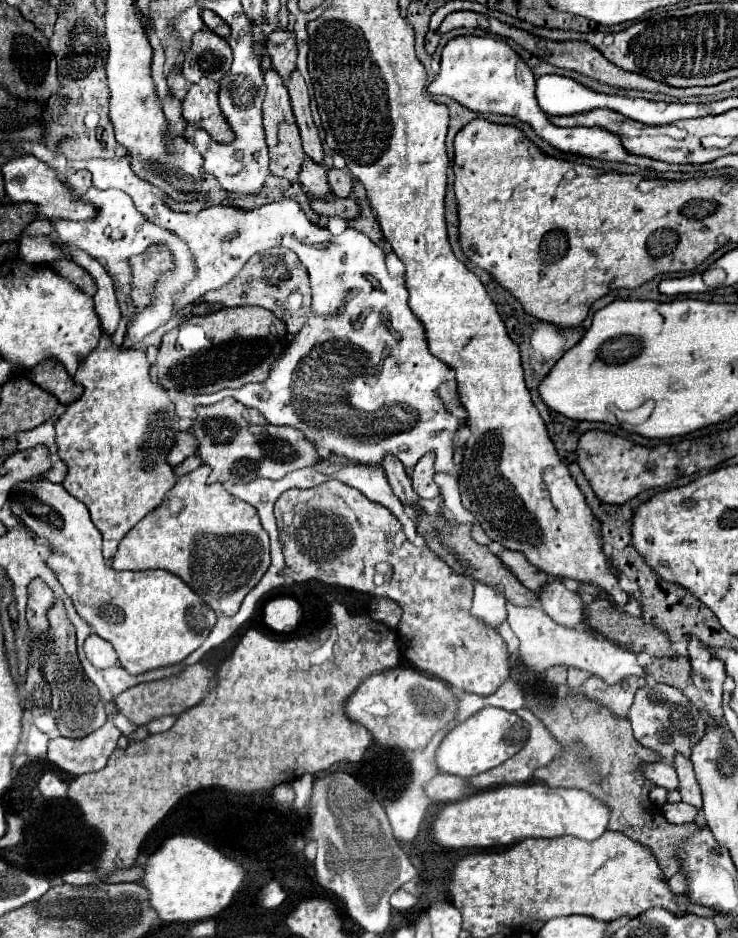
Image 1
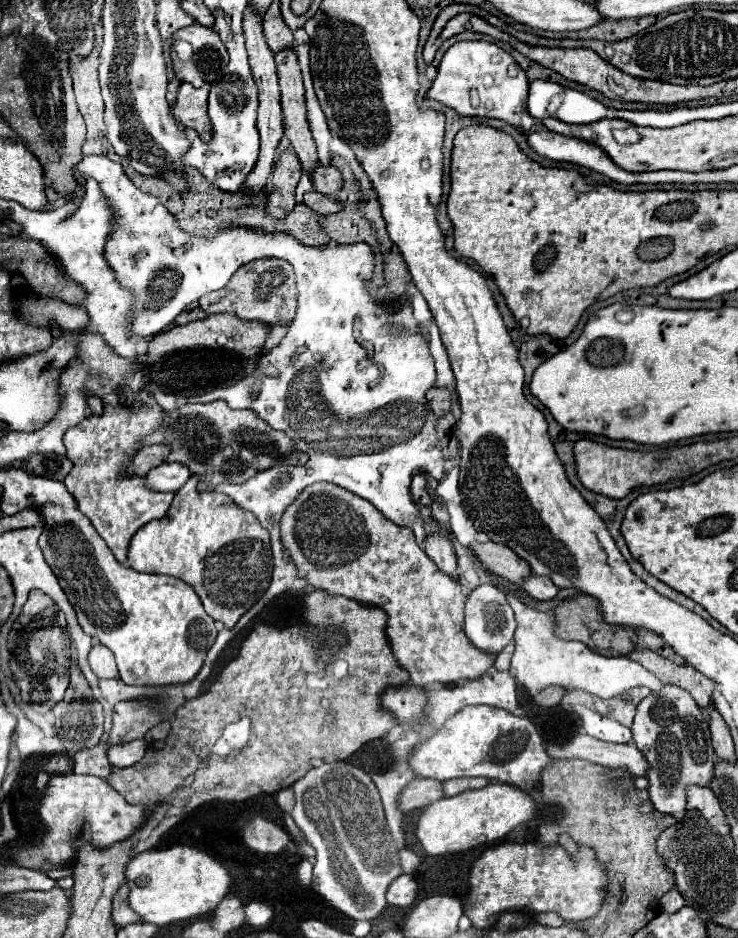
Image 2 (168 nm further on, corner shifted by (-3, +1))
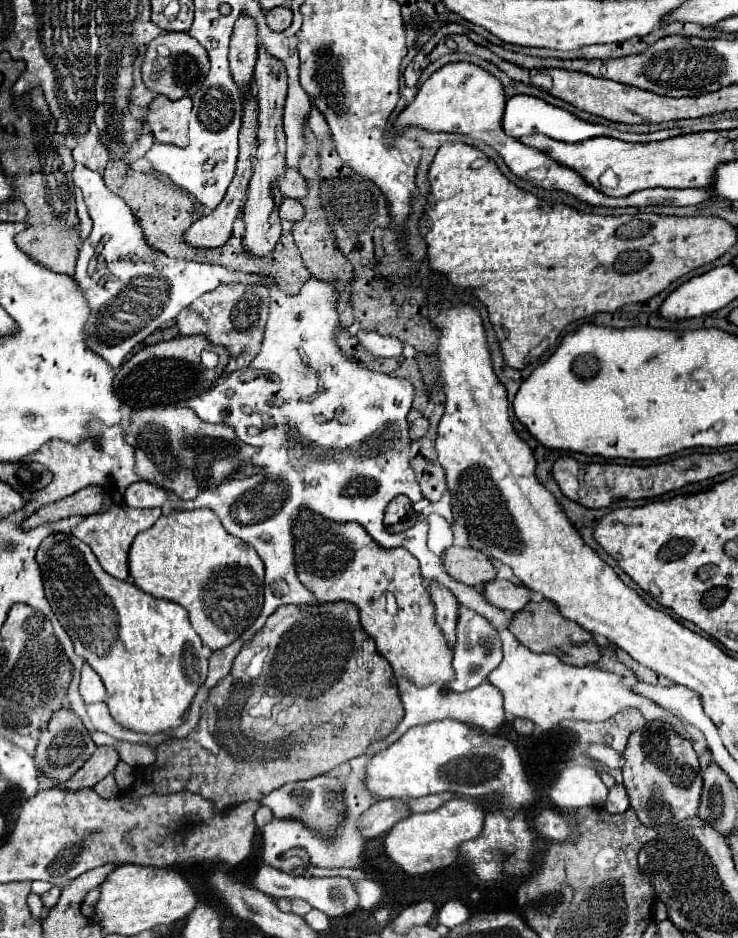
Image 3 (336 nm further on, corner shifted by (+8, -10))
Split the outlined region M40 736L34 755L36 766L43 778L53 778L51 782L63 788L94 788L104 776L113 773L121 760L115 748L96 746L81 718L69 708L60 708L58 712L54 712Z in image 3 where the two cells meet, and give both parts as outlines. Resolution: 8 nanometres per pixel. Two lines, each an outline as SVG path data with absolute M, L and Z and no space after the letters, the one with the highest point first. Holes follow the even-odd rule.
M60 708L58 712L54 712L49 719L47 728L41 731L40 736L34 760L41 776L53 778L51 782L56 785L69 780L87 762L96 749L95 742L91 740L91 735L85 728L83 721L74 710L69 708Z
M96 746L87 762L60 786L72 790L94 788L104 776L113 773L120 760L119 752L115 748L111 746Z

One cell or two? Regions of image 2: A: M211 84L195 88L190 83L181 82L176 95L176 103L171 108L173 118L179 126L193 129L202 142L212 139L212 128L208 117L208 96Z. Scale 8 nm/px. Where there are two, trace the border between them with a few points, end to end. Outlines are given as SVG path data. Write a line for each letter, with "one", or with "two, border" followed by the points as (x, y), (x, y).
A: one

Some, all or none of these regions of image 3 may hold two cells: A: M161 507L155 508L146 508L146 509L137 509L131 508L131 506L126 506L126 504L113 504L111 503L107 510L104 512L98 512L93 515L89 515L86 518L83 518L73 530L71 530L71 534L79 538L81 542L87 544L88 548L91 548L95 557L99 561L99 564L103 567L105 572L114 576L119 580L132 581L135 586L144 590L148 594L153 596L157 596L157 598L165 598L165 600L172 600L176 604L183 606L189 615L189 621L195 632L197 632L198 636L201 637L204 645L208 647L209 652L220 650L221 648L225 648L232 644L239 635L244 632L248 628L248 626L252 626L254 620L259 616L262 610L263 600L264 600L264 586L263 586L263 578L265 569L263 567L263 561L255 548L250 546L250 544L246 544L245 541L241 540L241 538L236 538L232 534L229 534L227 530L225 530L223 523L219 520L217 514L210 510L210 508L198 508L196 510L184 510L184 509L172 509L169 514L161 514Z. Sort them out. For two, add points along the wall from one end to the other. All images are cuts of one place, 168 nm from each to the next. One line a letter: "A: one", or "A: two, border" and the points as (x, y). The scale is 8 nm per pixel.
A: two, border (161, 514), (130, 543), (127, 552), (127, 568), (130, 580)

